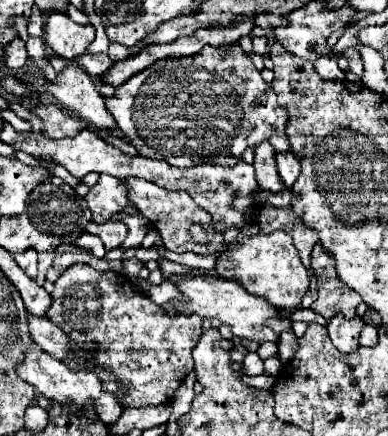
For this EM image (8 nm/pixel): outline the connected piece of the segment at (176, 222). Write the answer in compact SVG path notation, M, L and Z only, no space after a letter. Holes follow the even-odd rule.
M129 177L125 183L129 187L129 199L137 205L139 213L145 215L151 221L151 225L161 233L163 245L169 251L175 251L175 253L191 251L191 253L197 253L197 255L219 255L225 249L223 247L223 233L215 235L215 227L213 227L211 215L207 211L203 211L201 207L197 207L193 203L193 199L189 197L189 193L185 193L185 191L167 191L167 189L157 187L155 183L149 183L145 179L135 179L135 177ZM195 223L201 225L207 233L211 233L211 235L207 235L205 243L197 243L189 235L189 229Z

